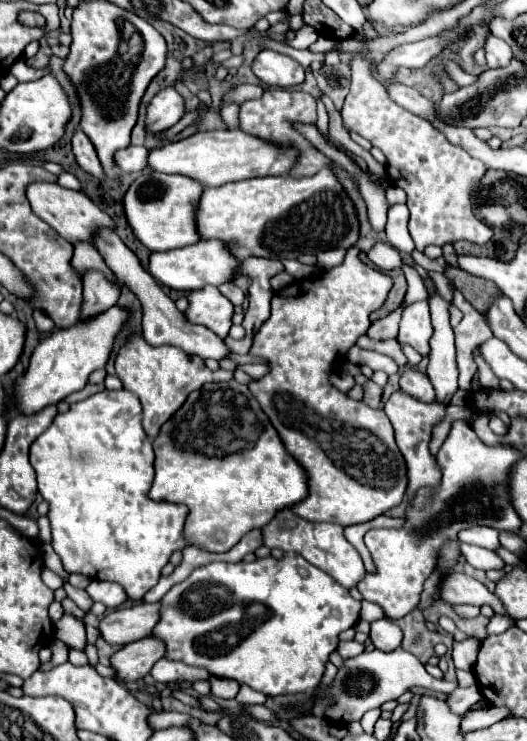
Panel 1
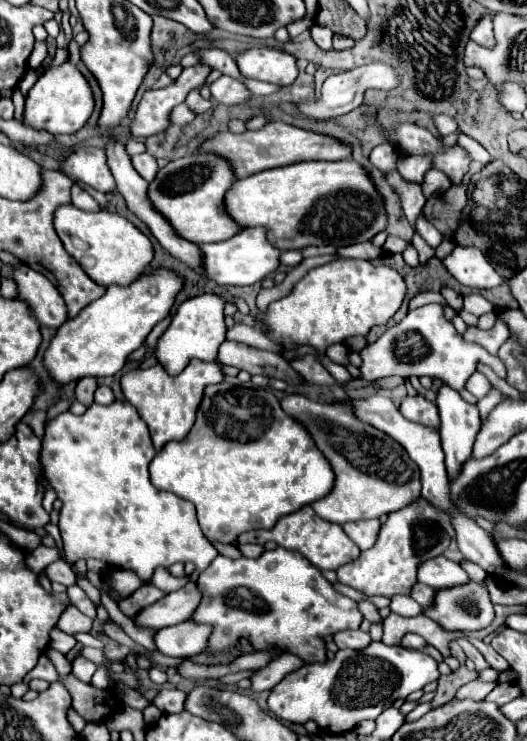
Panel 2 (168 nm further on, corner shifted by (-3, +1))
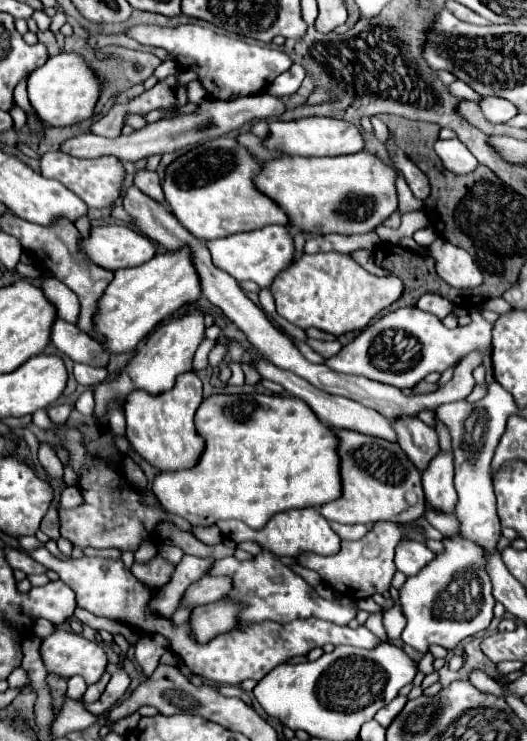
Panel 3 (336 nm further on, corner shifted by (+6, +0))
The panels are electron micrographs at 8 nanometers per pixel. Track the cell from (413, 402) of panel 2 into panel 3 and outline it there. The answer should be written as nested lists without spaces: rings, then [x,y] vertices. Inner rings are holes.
[[[401,417],[399,421],[393,421],[393,429],[397,433],[399,447],[407,453],[419,471],[425,471],[431,459],[439,453],[435,429],[417,417]]]

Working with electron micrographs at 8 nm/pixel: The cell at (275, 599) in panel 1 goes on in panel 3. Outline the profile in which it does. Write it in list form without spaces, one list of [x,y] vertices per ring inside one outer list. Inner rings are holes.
[[[263,551],[253,561],[239,561],[235,557],[225,557],[215,561],[209,575],[229,575],[235,577],[235,589],[229,593],[231,599],[243,601],[247,607],[241,611],[241,621],[279,621],[289,623],[295,619],[319,617],[337,625],[347,625],[357,617],[357,605],[341,605],[335,601],[327,601],[317,595],[317,591],[305,583],[303,577],[295,575],[289,567],[279,563],[273,553]]]

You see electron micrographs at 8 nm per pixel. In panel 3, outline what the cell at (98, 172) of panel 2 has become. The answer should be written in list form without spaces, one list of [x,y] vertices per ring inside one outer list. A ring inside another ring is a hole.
[[[49,151],[41,157],[41,175],[61,181],[67,189],[77,193],[89,207],[105,209],[105,207],[111,207],[121,195],[121,185],[125,179],[125,167],[115,157],[79,159],[79,157],[67,155],[63,151]]]

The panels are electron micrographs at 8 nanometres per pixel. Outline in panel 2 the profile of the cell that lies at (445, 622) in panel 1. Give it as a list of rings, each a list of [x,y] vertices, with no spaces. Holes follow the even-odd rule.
[[[417,582],[412,588],[411,597],[421,606],[431,606],[433,604],[435,592],[429,586]]]

